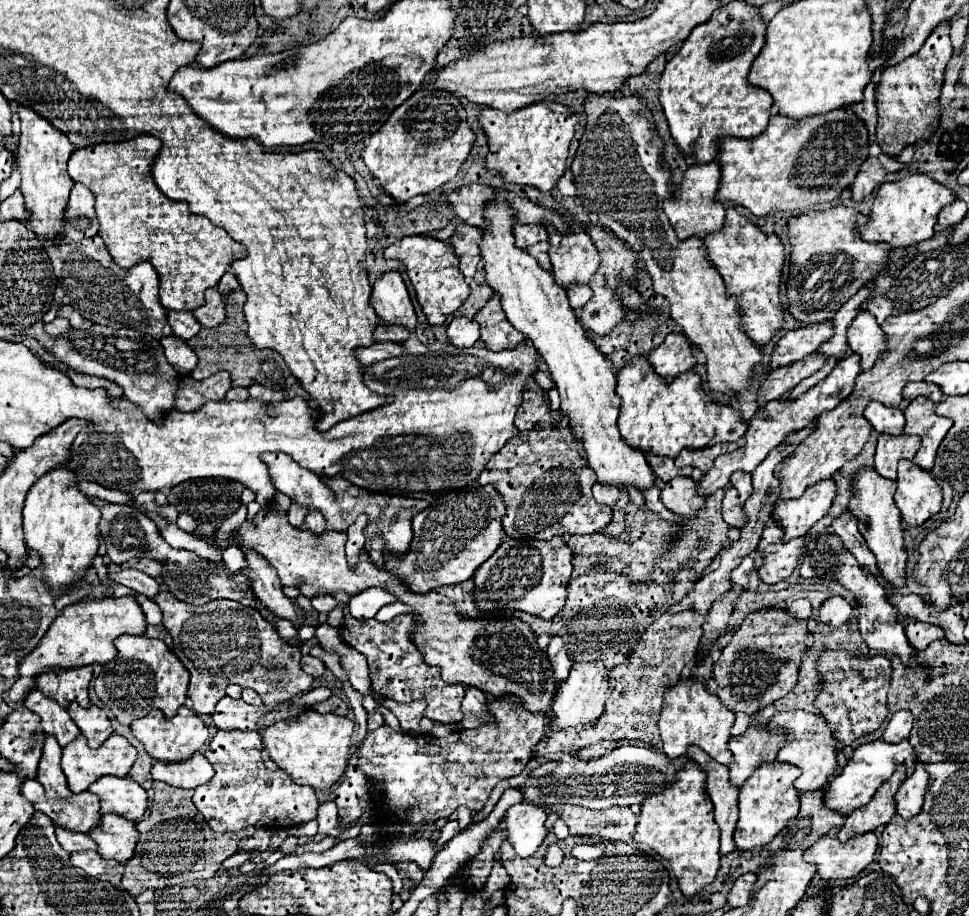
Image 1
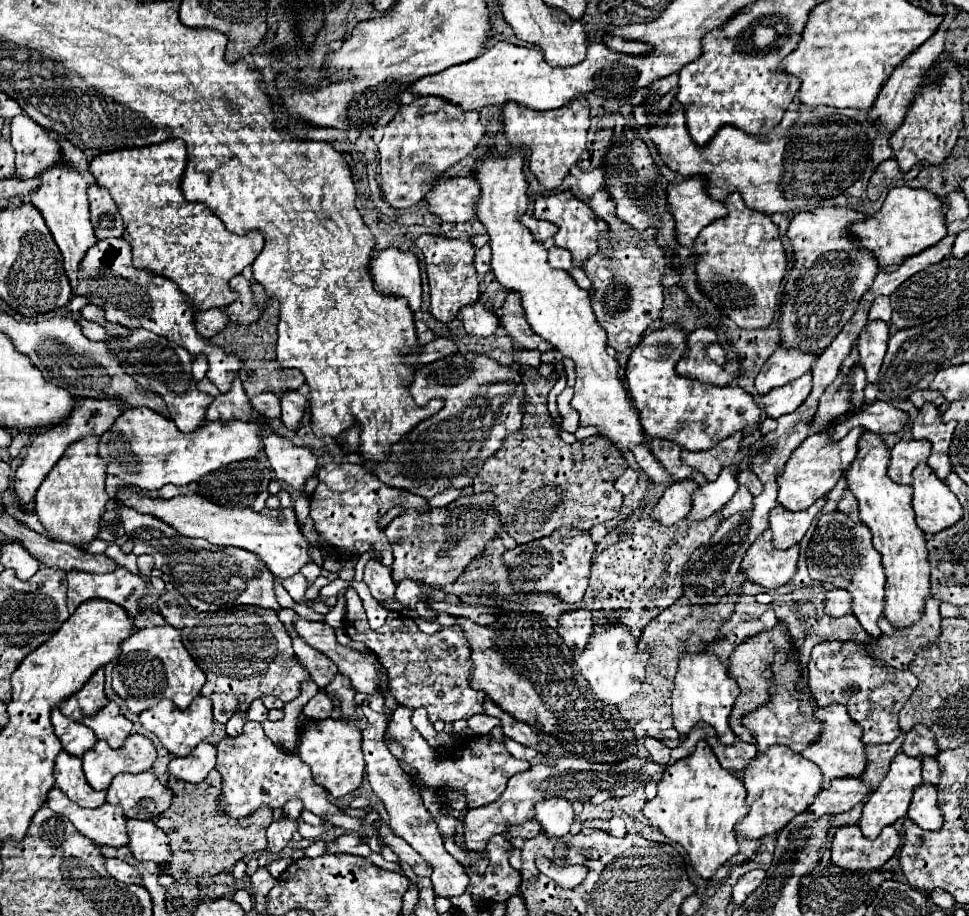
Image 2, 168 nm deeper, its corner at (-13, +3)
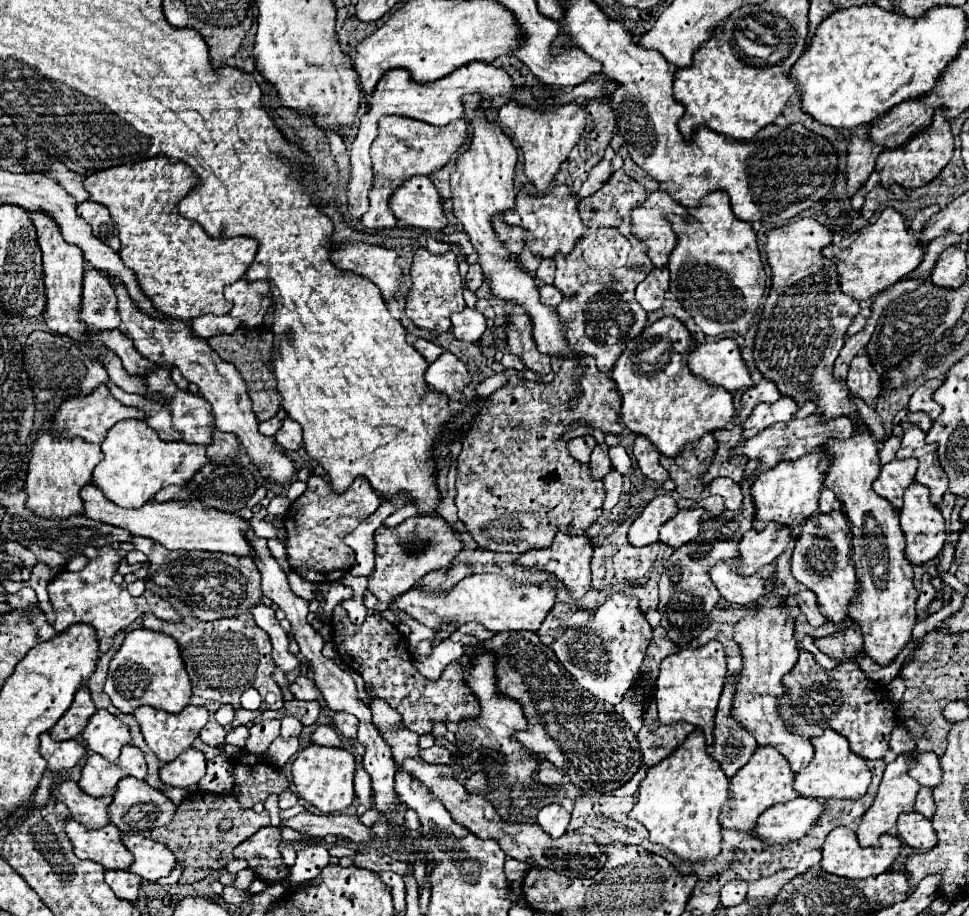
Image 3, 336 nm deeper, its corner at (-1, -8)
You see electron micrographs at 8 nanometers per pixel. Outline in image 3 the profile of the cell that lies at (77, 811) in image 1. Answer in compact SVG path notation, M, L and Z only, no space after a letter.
M68 819L66 835L74 845L76 857L96 861L106 869L128 869L134 861L132 853L120 841L120 831L112 823L100 829L88 829Z

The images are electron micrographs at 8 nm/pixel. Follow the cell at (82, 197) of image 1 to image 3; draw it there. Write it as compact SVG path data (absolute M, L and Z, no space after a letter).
M84 201L78 203L76 213L92 227L92 233L108 247L112 247L114 251L120 249L120 241L118 241L118 231L116 231L116 223L112 221L108 209L100 203L92 203L92 201Z

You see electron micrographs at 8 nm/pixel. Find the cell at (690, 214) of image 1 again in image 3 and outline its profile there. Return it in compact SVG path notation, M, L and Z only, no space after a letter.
M654 191L648 195L642 207L632 211L632 231L648 245L648 255L656 267L668 265L670 253L676 247L676 233L666 215L688 215L686 207L676 203L666 191Z

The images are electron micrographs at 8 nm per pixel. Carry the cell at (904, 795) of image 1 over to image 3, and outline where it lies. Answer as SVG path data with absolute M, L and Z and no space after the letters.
M914 811L902 813L898 817L896 829L898 829L900 839L918 851L928 851L938 843L930 819L920 817L920 813L914 813Z

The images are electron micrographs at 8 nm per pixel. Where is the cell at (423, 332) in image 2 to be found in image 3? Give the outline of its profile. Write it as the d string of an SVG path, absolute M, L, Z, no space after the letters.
M416 339L414 347L418 349L418 353L420 353L428 363L432 363L440 353L444 353L442 347L438 347L438 345L434 345L432 341L426 341L426 339Z

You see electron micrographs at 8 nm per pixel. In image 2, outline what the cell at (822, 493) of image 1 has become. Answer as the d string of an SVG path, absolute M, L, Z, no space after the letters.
M826 498L816 500L808 510L802 512L790 512L782 506L772 508L770 514L770 530L772 530L772 546L776 550L788 550L790 546L798 544L802 536L806 534L808 526L812 524L814 516L822 510Z

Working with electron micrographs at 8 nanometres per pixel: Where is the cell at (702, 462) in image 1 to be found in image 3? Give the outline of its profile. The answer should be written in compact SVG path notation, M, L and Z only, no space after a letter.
M712 433L688 443L678 457L660 457L660 465L670 473L676 491L684 499L698 497L704 491L704 473L714 461L716 437Z

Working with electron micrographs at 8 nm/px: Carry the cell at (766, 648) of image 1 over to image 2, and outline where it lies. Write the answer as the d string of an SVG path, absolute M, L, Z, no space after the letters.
M784 624L774 626L774 630L770 630L770 632L760 632L756 636L752 636L750 640L742 642L740 646L736 646L736 650L734 650L732 658L730 658L730 674L738 682L740 694L738 694L738 698L734 702L734 708L732 708L732 714L730 714L730 726L740 722L740 718L744 714L748 714L750 710L760 708L768 700L768 684L774 682L772 672L770 672L774 652L776 650L788 652L790 648L792 648L792 638L788 636L788 630L786 630Z

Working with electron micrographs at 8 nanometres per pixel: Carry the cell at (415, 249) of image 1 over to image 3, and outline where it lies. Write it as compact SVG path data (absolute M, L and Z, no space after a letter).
M418 249L414 253L414 261L410 267L412 275L412 289L406 299L406 315L408 319L428 331L450 331L450 315L456 311L462 311L464 299L462 299L462 277L458 273L458 263L456 263L456 253L448 251L442 255L434 255L428 249Z

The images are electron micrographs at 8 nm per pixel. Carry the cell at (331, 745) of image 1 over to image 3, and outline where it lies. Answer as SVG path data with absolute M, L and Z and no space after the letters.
M310 743L292 763L292 781L302 799L312 803L320 813L340 813L354 799L354 771L356 759L348 749L332 749Z

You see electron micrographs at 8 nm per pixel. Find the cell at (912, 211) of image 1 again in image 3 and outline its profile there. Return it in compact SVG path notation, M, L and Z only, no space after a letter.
M886 207L882 209L876 223L850 233L838 243L830 243L824 247L824 257L836 259L838 275L840 275L840 289L854 297L856 301L866 301L874 297L876 293L884 291L886 287L894 285L896 281L910 275L924 259L926 245L920 245L920 241L912 235L912 231L906 227L904 215L900 215L896 209Z

